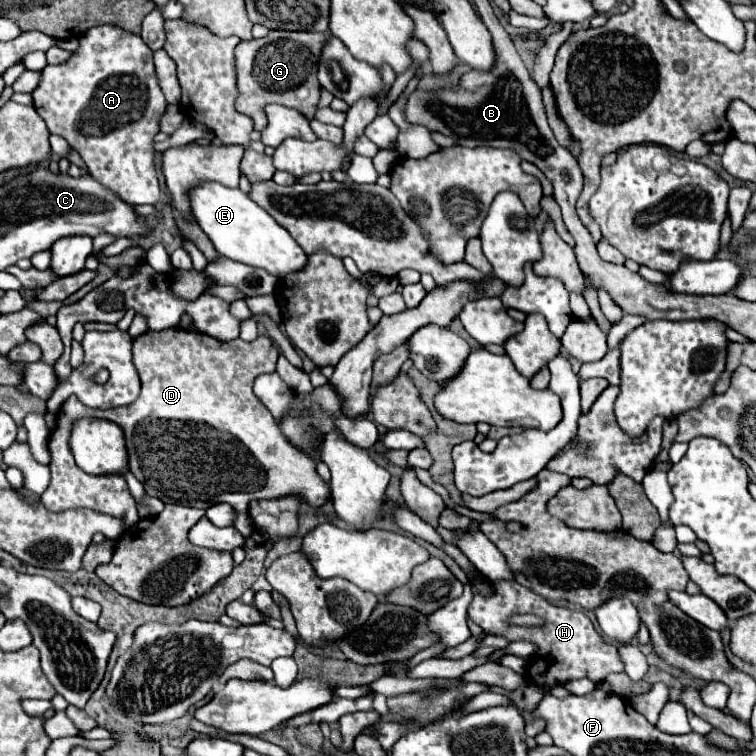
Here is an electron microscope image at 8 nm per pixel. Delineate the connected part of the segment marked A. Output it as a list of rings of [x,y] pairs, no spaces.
[[[94,26],[88,32],[82,34],[80,38],[80,46],[78,50],[72,54],[72,58],[60,66],[46,66],[40,74],[40,84],[36,86],[36,92],[32,92],[34,98],[34,108],[36,112],[42,116],[42,120],[48,126],[50,134],[58,134],[62,138],[68,140],[68,144],[80,154],[80,158],[84,160],[84,164],[88,166],[92,178],[100,180],[100,184],[104,184],[104,188],[116,192],[124,202],[128,204],[156,204],[160,200],[160,186],[158,186],[158,176],[156,176],[156,148],[154,148],[154,136],[160,132],[160,118],[166,110],[166,98],[162,94],[162,88],[158,84],[158,76],[156,76],[156,68],[152,62],[152,50],[144,44],[144,40],[136,34],[124,32],[118,26]]]

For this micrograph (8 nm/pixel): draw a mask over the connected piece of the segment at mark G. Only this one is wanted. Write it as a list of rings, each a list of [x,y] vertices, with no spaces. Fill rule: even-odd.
[[[270,30],[264,38],[242,40],[236,46],[236,70],[238,70],[238,88],[240,98],[236,108],[242,114],[254,118],[254,130],[262,132],[266,124],[264,108],[268,104],[282,104],[296,108],[308,120],[314,118],[320,100],[320,82],[316,80],[316,68],[320,60],[320,48],[330,34],[318,32],[288,32],[288,30]]]

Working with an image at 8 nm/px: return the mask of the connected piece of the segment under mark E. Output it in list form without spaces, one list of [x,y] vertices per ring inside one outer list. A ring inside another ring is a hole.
[[[218,182],[200,184],[190,192],[190,202],[194,218],[212,240],[218,254],[254,268],[262,268],[276,278],[298,272],[306,266],[308,256],[296,244],[296,240],[292,240],[290,232],[284,230],[264,208],[252,202],[240,188],[226,188]]]

